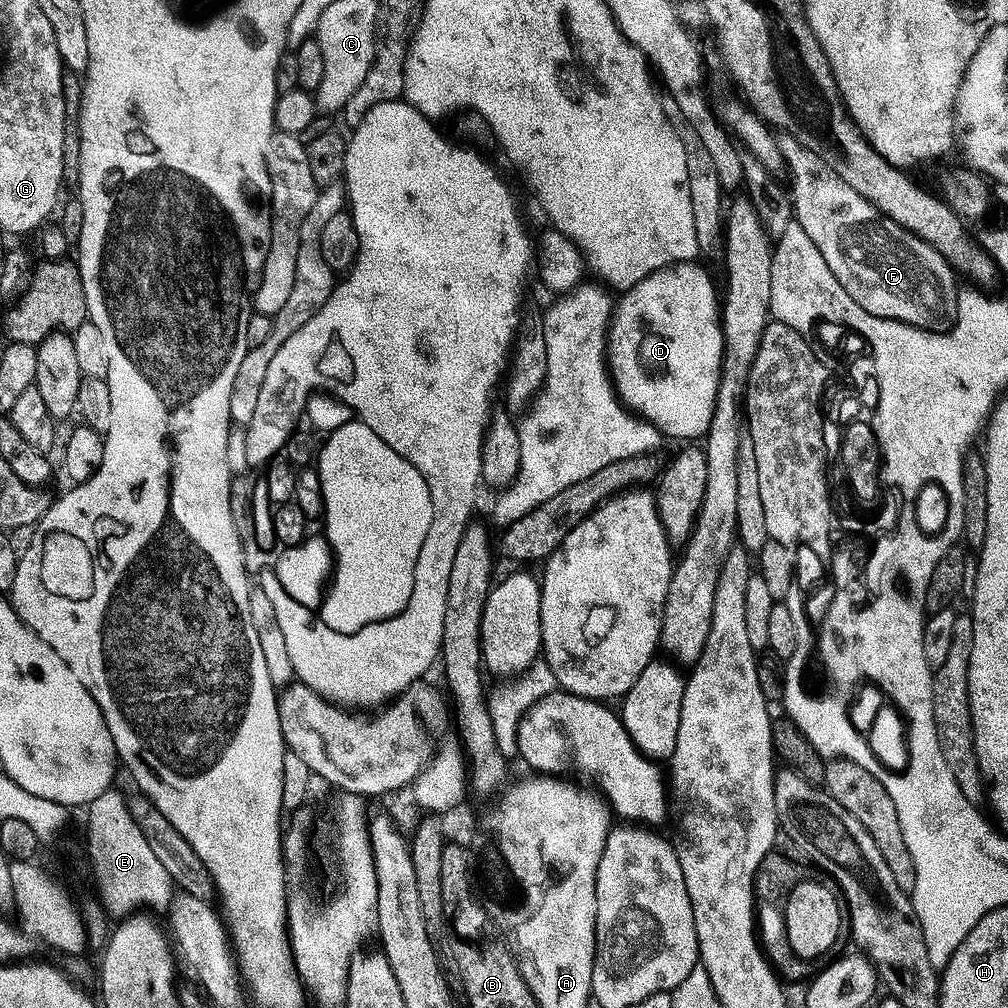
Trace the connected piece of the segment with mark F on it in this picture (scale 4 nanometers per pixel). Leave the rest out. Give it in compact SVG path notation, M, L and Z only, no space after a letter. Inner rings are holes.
M780 140L786 172L792 175L790 195L794 220L806 230L810 242L818 246L822 258L826 258L826 266L830 266L830 274L838 278L842 290L866 314L879 320L909 324L926 332L951 328L962 296L956 293L958 276L946 258L893 220L887 220L858 190L842 182L819 152L808 146L803 148L801 141L796 140Z

